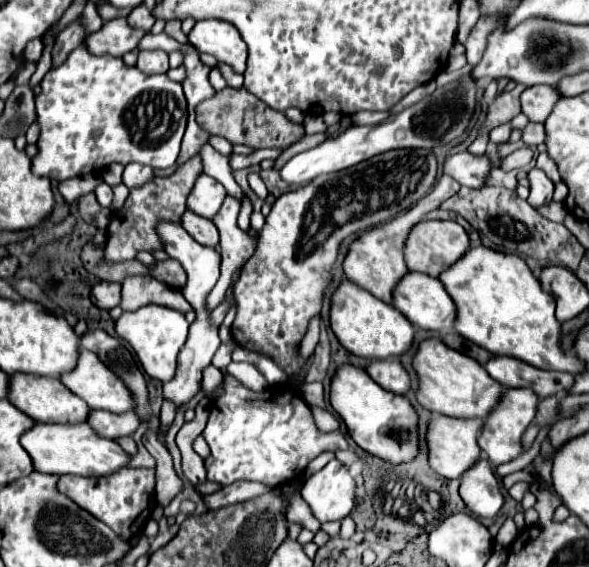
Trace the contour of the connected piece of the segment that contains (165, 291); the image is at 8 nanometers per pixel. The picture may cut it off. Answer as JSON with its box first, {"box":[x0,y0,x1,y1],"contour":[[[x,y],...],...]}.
{"box":[120,275,194,315],"contour":[[[150,275],[126,277],[122,283],[120,307],[124,311],[134,311],[134,309],[140,309],[142,305],[150,305],[150,303],[176,309],[184,315],[188,311],[194,311],[194,307],[180,295],[178,289],[166,287],[166,283],[160,283],[160,281],[152,279]]]}

